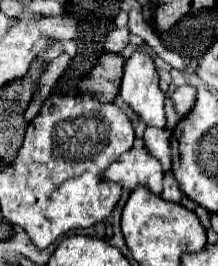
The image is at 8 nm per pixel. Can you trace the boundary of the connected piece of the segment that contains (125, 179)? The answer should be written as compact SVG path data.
M145 146L127 150L105 172L107 180L119 182L127 190L133 190L135 186L145 184L155 194L161 194L163 190L163 176L165 174L163 174L161 162L153 154L149 154Z

